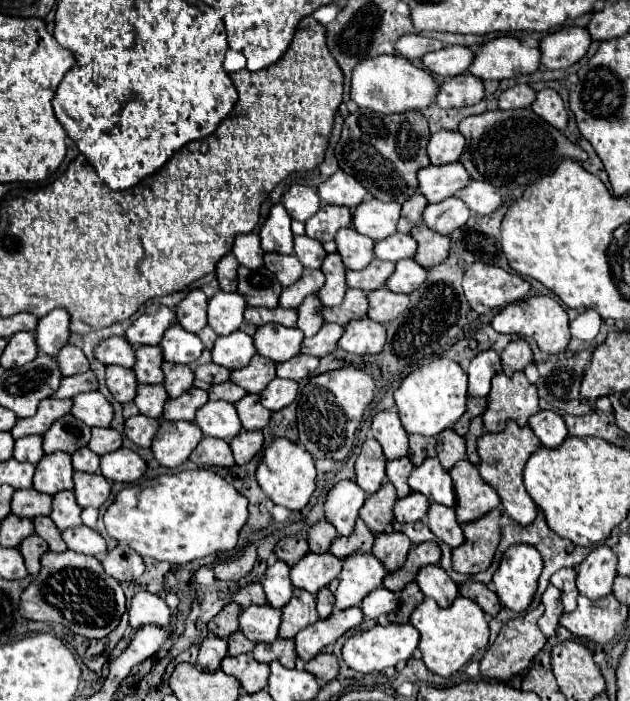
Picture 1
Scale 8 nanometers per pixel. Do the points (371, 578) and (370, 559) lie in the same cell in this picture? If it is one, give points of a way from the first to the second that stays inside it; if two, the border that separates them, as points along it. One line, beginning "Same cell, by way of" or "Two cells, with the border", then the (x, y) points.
Same cell, by way of (374, 569)

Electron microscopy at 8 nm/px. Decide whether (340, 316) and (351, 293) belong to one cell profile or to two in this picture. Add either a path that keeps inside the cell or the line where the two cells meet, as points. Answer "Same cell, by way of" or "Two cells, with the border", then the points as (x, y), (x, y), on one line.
Same cell, by way of (346, 305)

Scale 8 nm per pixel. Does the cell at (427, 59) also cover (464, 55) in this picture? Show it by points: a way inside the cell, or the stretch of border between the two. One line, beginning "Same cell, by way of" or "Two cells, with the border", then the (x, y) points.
Same cell, by way of (459, 60)

